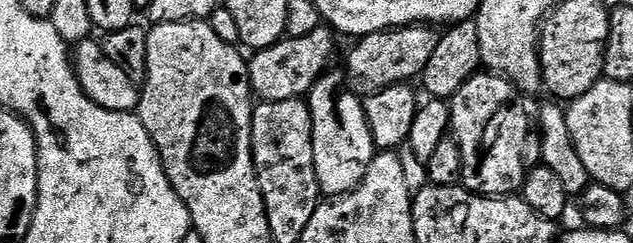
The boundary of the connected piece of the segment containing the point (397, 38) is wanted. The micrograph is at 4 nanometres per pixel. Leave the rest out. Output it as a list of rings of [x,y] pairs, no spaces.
[[[429,27],[387,29],[383,33],[372,33],[371,35],[360,38],[360,40],[354,44],[357,46],[349,53],[349,66],[343,69],[349,88],[352,89],[358,97],[364,99],[375,95],[379,91],[389,89],[393,85],[412,82],[412,77],[413,80],[420,78],[421,73],[431,59],[431,55],[435,55],[435,47],[437,46],[438,40],[438,34]]]

